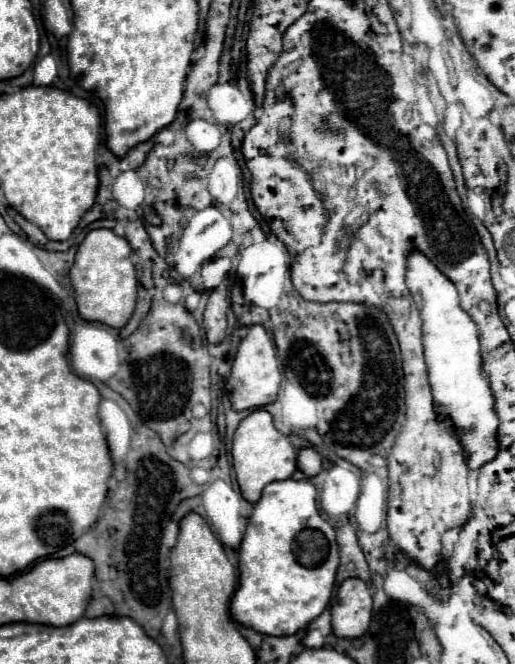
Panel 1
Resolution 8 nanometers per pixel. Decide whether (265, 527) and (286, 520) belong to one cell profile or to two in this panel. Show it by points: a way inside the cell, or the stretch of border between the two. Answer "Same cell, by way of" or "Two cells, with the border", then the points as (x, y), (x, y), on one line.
Same cell, by way of (276, 522)

